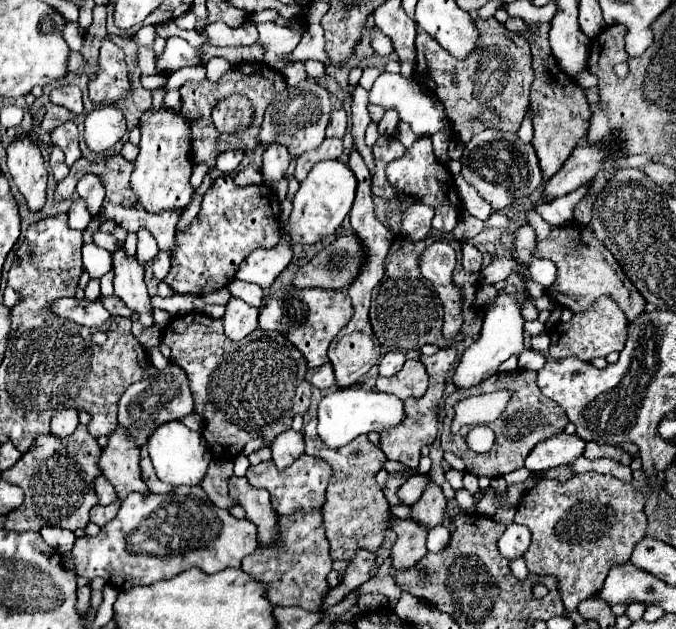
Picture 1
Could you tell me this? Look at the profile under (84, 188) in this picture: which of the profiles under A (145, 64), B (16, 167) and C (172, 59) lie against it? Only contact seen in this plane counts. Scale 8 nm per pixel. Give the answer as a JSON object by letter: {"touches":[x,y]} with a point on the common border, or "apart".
{"A":"apart","B":"apart","C":"apart"}

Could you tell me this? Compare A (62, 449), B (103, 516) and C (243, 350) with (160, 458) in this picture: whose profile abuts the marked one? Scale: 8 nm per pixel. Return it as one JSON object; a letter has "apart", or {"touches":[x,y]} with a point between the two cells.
{"A":"apart","B":"apart","C":{"touches":[207,443]}}

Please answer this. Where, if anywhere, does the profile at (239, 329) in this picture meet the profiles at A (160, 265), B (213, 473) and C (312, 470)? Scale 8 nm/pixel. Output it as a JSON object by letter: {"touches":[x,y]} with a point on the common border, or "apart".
{"A":"apart","B":"apart","C":"apart"}

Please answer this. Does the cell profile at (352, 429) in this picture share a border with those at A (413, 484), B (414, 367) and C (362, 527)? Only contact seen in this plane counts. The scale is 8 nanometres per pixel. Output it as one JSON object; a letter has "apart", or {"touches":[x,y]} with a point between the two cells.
{"A":"apart","B":{"touches":[388,393]},"C":{"touches":[330,446]}}

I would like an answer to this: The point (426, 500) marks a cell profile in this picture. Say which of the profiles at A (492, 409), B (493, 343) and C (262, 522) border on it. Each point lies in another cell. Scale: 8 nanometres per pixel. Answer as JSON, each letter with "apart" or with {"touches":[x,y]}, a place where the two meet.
{"A":"apart","B":"apart","C":"apart"}

